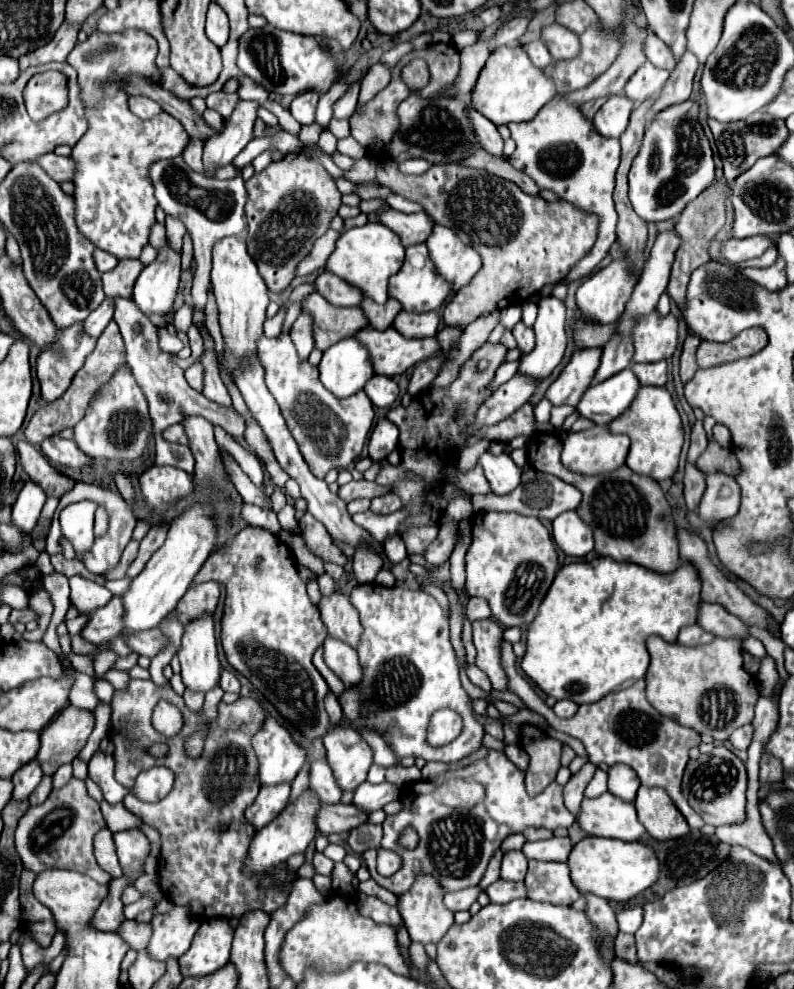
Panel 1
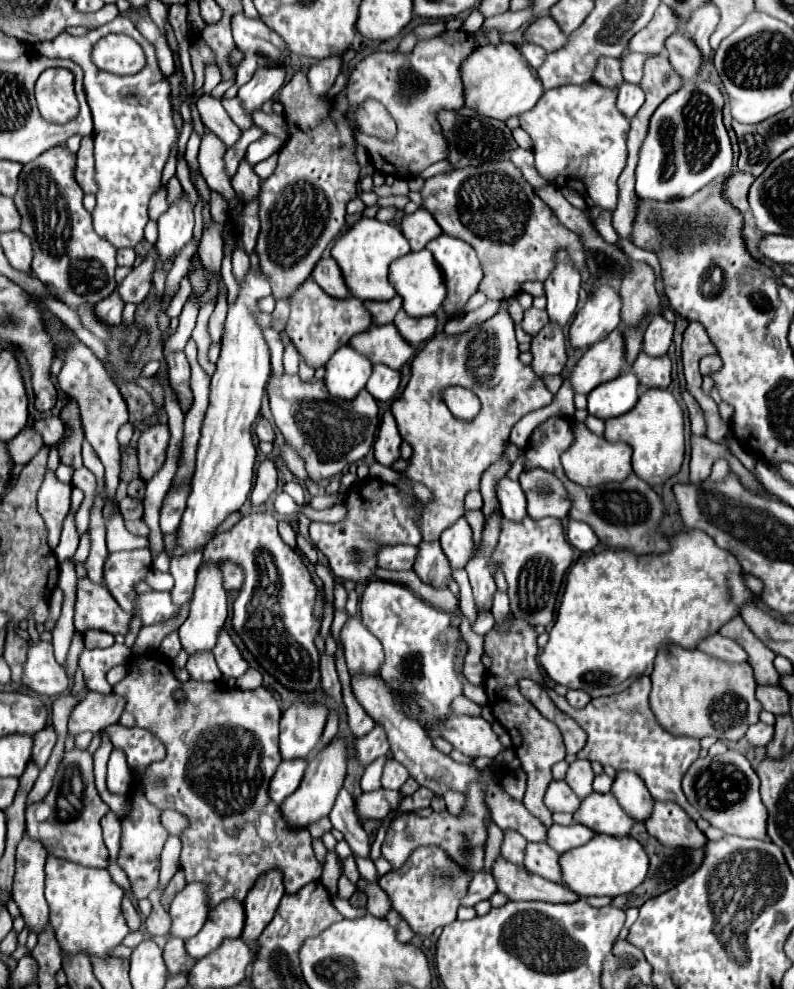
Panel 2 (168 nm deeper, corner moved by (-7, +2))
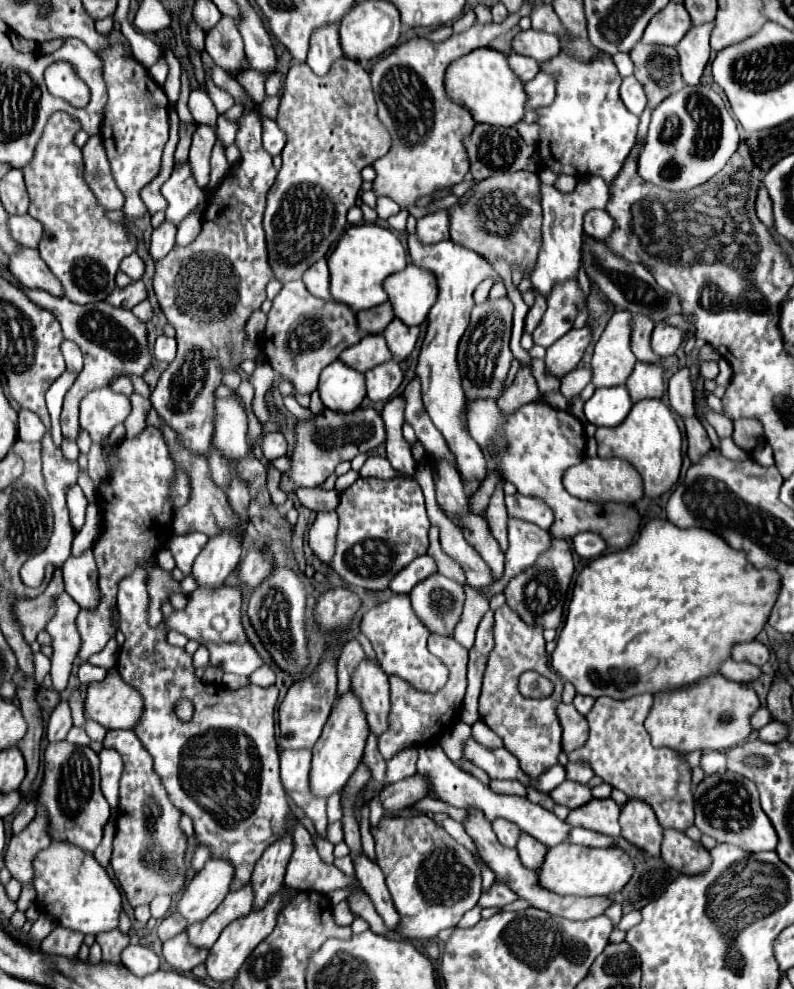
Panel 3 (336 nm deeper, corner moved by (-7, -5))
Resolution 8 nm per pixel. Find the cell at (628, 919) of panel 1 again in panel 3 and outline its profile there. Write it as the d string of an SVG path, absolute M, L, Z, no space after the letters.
M631 911L631 913L627 913L627 915L621 917L617 929L621 929L621 931L629 931L629 929L635 927L639 921L641 921L641 913L639 913L639 911Z

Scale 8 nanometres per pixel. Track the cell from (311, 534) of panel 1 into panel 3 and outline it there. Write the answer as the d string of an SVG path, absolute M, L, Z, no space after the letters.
M359 477L341 493L337 507L339 529L331 569L347 583L367 591L383 591L389 579L429 547L427 531L431 527L425 499L415 479L363 479Z

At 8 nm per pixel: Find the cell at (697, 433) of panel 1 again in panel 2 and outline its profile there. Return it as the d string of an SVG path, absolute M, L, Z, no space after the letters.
M683 390L683 402L687 406L687 412L689 412L689 422L691 422L691 432L697 434L697 436L703 436L705 434L705 418L703 418L703 412L699 408L699 404L693 400L693 396L689 396L687 390Z

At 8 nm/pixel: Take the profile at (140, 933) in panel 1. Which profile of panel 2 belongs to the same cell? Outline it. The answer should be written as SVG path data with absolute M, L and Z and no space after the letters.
M153 898L153 910L151 910L151 916L145 920L145 926L147 926L147 932L149 932L151 936L167 936L167 934L169 934L171 916L169 916L169 912L161 906L159 898L157 898L157 900Z

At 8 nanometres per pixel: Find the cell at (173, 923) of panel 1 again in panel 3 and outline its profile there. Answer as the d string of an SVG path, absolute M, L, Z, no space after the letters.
M211 859L189 881L179 903L177 913L187 921L187 927L205 921L229 893L233 867L225 859Z

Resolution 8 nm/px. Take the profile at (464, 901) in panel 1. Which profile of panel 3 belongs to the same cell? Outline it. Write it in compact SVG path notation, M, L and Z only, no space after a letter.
M493 883L491 889L487 889L487 891L481 893L479 907L503 907L503 905L515 901L515 899L517 897L513 895L513 891L509 891L509 887L499 885L499 883Z

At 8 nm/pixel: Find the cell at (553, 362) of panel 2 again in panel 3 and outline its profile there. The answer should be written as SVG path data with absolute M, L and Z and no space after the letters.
M565 283L565 287L557 287L557 291L553 291L553 295L547 299L547 311L541 319L541 325L533 331L535 345L547 349L561 339L573 327L581 303L583 293L579 291L579 283Z

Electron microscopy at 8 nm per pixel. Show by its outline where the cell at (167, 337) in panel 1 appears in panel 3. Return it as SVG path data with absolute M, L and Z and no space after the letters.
M119 377L110 385L115 392L123 393L128 397L134 392L132 382L128 377Z

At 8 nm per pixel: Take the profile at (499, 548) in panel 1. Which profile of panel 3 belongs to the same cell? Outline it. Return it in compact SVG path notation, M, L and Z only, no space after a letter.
M551 537L551 547L537 559L535 565L527 567L519 575L515 575L507 587L505 587L505 599L507 605L513 607L513 611L527 623L527 625L539 625L543 629L557 629L561 625L563 607L567 601L567 591L573 577L573 555L571 547L565 539Z

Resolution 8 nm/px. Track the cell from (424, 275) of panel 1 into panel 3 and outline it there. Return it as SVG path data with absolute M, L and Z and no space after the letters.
M409 263L405 269L385 279L385 291L395 315L405 325L421 325L437 301L437 277Z

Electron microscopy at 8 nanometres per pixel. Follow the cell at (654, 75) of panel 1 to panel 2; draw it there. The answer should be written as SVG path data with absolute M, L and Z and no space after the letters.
M627 54L623 60L621 60L621 74L627 82L633 82L633 84L639 84L641 82L641 76L643 76L643 64L645 64L645 54Z

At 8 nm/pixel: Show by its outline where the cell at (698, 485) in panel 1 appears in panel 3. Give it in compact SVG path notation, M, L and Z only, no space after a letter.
M693 417L693 419L685 419L685 427L687 427L687 455L691 459L691 463L699 463L711 449L711 441L707 437L705 427Z

